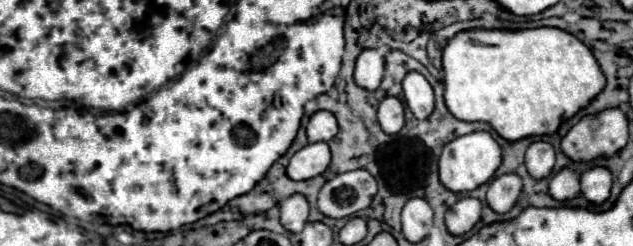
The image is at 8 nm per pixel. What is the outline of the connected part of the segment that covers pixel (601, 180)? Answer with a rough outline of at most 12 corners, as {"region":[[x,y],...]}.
{"region":[[591,168],[581,174],[581,194],[595,206],[611,192],[611,172]]}

